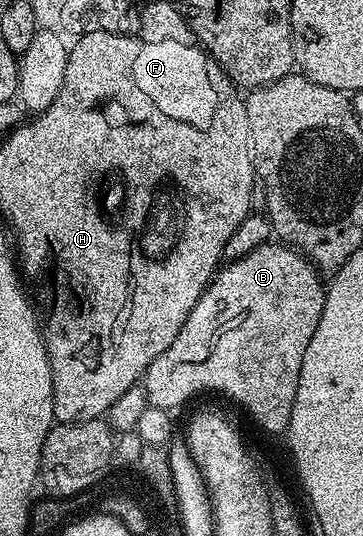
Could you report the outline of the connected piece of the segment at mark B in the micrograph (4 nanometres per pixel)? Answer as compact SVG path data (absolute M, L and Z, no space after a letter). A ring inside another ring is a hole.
M281 241L262 243L258 248L252 249L246 256L231 259L225 265L219 266L214 273L214 278L206 286L206 292L202 294L200 301L196 301L192 313L188 313L188 321L184 321L180 333L176 333L176 341L172 341L172 345L168 345L168 349L164 349L164 353L160 353L160 357L156 357L148 365L144 376L147 400L156 407L167 409L180 407L182 409L187 406L192 393L199 396L203 393L221 393L227 400L233 401L235 399L247 411L247 416L250 419L259 420L264 429L268 426L274 426L276 429L282 423L287 423L292 413L292 405L296 401L296 385L300 381L300 365L304 365L304 352L308 350L308 341L312 341L312 333L316 333L316 325L320 325L320 313L324 313L326 287L324 286L324 279L322 283L321 278L323 279L323 276L318 268L306 256L295 251L292 247L287 247Z

